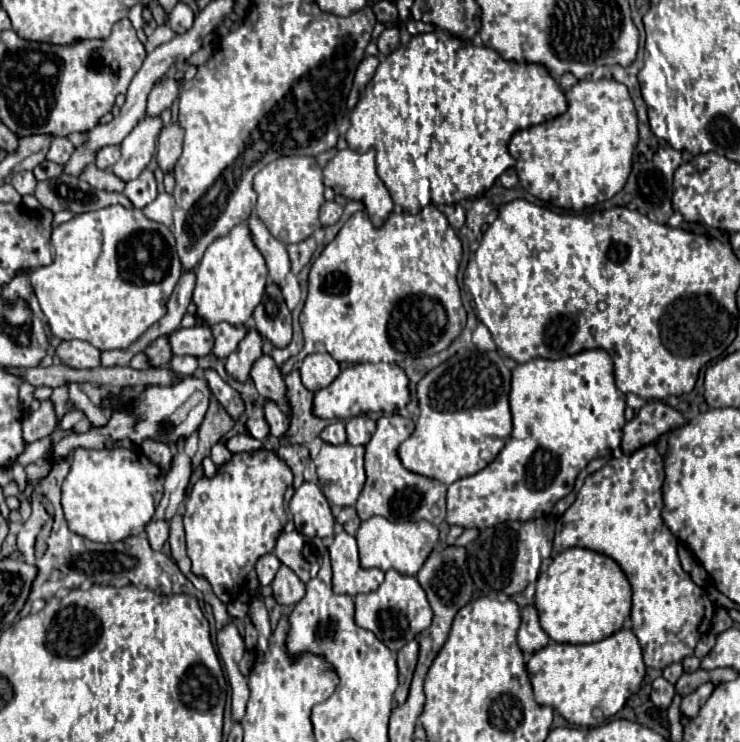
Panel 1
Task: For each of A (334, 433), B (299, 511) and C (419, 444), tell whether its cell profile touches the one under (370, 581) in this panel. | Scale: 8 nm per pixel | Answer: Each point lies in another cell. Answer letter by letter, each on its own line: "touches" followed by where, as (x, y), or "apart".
A: apart
B: touches (333, 533)
C: apart

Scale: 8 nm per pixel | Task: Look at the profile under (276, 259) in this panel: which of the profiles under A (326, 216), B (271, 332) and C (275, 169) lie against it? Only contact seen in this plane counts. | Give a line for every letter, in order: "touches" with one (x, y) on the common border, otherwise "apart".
A: apart
B: touches (275, 282)
C: touches (268, 229)

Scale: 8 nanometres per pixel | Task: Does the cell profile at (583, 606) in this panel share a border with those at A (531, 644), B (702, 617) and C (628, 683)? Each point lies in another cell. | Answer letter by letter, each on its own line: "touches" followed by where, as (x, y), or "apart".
A: touches (540, 623)
B: touches (614, 562)
C: touches (589, 642)

